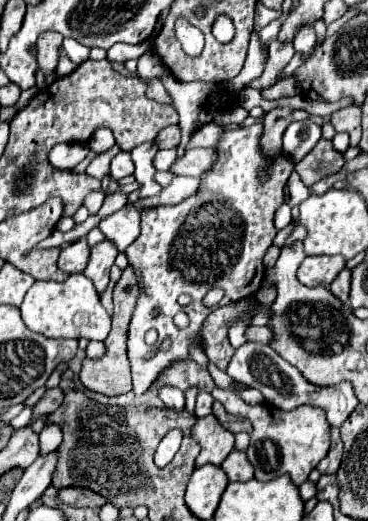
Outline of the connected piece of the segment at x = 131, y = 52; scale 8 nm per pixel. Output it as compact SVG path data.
M139 43L139 45L113 45L109 51L107 51L107 59L109 61L117 61L117 63L125 63L125 68L130 72L135 72L137 69L137 57L141 57L145 53L145 43Z

